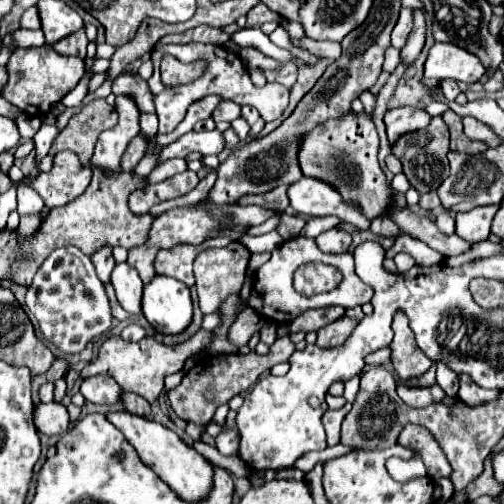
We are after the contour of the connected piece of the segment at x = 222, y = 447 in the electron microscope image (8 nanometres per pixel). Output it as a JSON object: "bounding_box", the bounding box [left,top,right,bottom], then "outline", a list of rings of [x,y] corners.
{"bounding_box":[215,429,239,455],"outline":[[[227,429],[227,431],[221,431],[215,439],[215,447],[221,455],[233,455],[239,445],[239,431],[237,429]]]}

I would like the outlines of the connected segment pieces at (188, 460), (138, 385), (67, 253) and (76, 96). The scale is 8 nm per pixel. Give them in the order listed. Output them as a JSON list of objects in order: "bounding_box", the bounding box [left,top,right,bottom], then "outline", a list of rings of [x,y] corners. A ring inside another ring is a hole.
[{"bounding_box":[105,411,213,501],"outline":[[[111,411],[105,417],[135,447],[141,461],[147,467],[151,467],[181,499],[201,501],[203,497],[207,497],[207,493],[211,491],[211,483],[213,483],[213,465],[209,461],[205,461],[193,447],[183,443],[171,429],[163,427],[161,423],[139,417],[135,413],[127,413],[127,411]]]},{"bounding_box":[81,331,211,403],"outline":[[[197,331],[187,341],[169,347],[165,343],[159,343],[153,337],[145,337],[145,339],[137,341],[137,343],[131,343],[131,341],[125,341],[119,335],[115,335],[115,337],[109,337],[109,339],[103,341],[103,345],[99,347],[97,359],[91,361],[89,365],[85,365],[85,369],[81,371],[81,377],[87,379],[91,375],[107,373],[121,385],[123,391],[133,391],[133,393],[145,397],[149,403],[153,403],[163,391],[163,379],[167,375],[171,375],[171,373],[181,371],[185,361],[191,355],[199,353],[201,347],[209,343],[209,339],[211,339],[211,331]]]},{"bounding_box":[25,249,113,355],"outline":[[[55,249],[37,271],[25,299],[31,313],[39,319],[45,339],[57,345],[67,355],[83,351],[85,345],[93,337],[103,335],[113,321],[105,287],[99,281],[91,259],[85,253],[79,253],[79,249]]]},{"bounding_box":[63,75,89,107],"outline":[[[85,75],[85,79],[81,79],[77,83],[77,87],[71,93],[67,93],[67,97],[63,97],[63,105],[65,107],[79,107],[87,95],[87,83],[89,83],[89,75]]]}]

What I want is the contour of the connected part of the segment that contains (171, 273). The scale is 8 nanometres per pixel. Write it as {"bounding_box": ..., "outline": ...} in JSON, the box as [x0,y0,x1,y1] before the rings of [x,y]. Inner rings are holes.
{"bounding_box":[155,239,231,287],"outline":[[[208,239],[201,245],[193,247],[193,245],[179,245],[173,247],[169,251],[161,251],[155,259],[155,271],[159,275],[167,275],[173,279],[179,279],[181,283],[185,283],[187,287],[195,285],[195,277],[193,277],[193,261],[195,257],[209,247],[227,247],[231,243],[231,239]]]}

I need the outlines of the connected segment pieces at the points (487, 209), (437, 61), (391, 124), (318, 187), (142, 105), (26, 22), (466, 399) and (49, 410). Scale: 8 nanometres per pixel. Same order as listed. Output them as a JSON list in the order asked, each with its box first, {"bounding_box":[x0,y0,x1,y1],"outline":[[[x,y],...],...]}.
[{"bounding_box":[455,205,497,243],"outline":[[[495,205],[475,207],[475,209],[469,209],[469,211],[457,213],[455,233],[469,243],[485,241],[491,235],[491,221],[493,221],[495,213],[497,213]]]},{"bounding_box":[423,43,485,83],"outline":[[[433,43],[423,65],[423,77],[427,79],[455,79],[463,83],[475,83],[483,75],[485,67],[481,61],[451,43]]]},{"bounding_box":[383,107,431,147],"outline":[[[399,107],[399,109],[389,109],[383,121],[387,127],[389,145],[393,147],[397,143],[397,137],[427,127],[431,121],[431,115],[427,115],[423,109],[417,109],[417,107]]]},{"bounding_box":[287,177,369,231],"outline":[[[301,177],[295,185],[289,185],[287,197],[291,207],[301,215],[309,215],[309,217],[337,215],[345,223],[351,223],[361,231],[369,229],[369,219],[363,217],[359,209],[347,205],[341,199],[341,195],[325,181],[313,177]]]},{"bounding_box":[113,73,155,113],"outline":[[[121,73],[115,81],[113,81],[113,93],[121,93],[121,95],[129,95],[135,99],[139,111],[149,111],[153,113],[155,107],[153,107],[153,97],[151,97],[151,91],[147,87],[147,83],[137,75],[127,75],[127,73]]]},{"bounding_box":[19,7,41,29],"outline":[[[31,7],[27,9],[23,15],[21,15],[21,23],[19,23],[23,29],[41,29],[41,19],[39,19],[39,13],[37,13],[37,7]]]},{"bounding_box":[459,375,501,407],"outline":[[[461,375],[461,379],[459,379],[459,397],[469,407],[479,407],[483,403],[495,401],[495,399],[499,399],[499,395],[501,395],[499,389],[495,389],[495,391],[481,389],[479,385],[471,383],[471,379],[465,377],[465,375]]]},{"bounding_box":[33,403,69,437],"outline":[[[39,403],[33,411],[33,423],[47,437],[63,435],[69,429],[69,413],[61,403]]]}]

